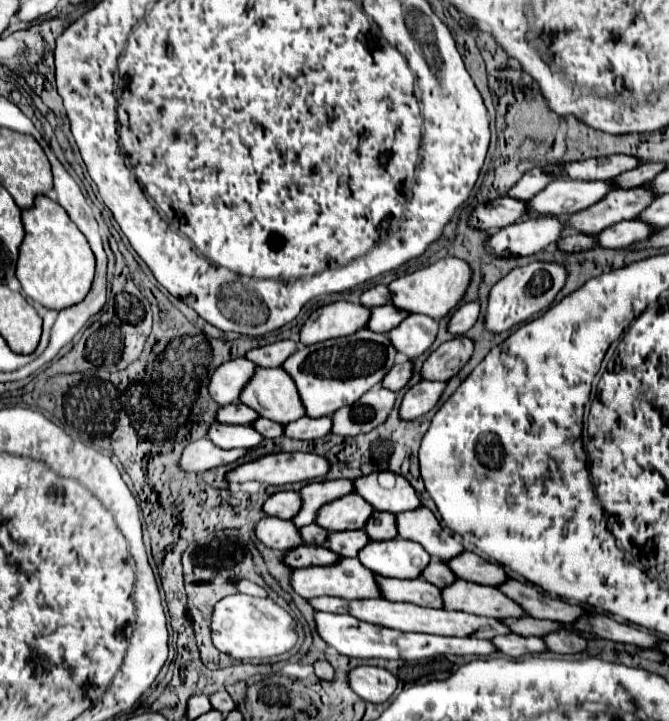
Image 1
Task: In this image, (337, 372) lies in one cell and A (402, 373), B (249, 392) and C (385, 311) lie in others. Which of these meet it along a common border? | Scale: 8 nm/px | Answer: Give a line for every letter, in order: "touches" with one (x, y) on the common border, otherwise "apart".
A: touches (387, 372)
B: touches (296, 388)
C: touches (374, 332)

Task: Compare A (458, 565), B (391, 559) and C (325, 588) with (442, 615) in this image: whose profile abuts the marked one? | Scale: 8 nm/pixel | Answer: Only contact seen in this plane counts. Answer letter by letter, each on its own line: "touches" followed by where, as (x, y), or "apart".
A: apart
B: apart
C: touches (344, 598)

